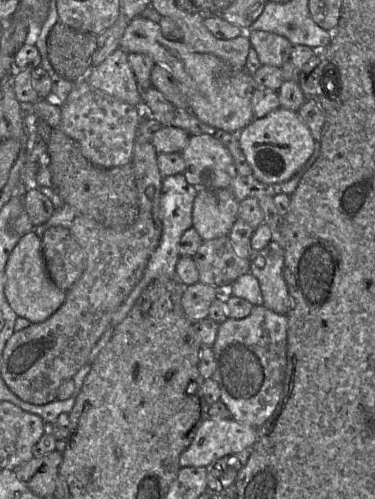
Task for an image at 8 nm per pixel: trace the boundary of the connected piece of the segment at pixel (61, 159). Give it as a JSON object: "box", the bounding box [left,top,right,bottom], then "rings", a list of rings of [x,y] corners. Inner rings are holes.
{"box":[47,127,139,230],"rings":[[[58,127],[49,135],[47,154],[52,188],[65,204],[115,230],[127,229],[135,222],[139,197],[132,162],[110,169],[96,167],[83,156],[79,144]]]}

